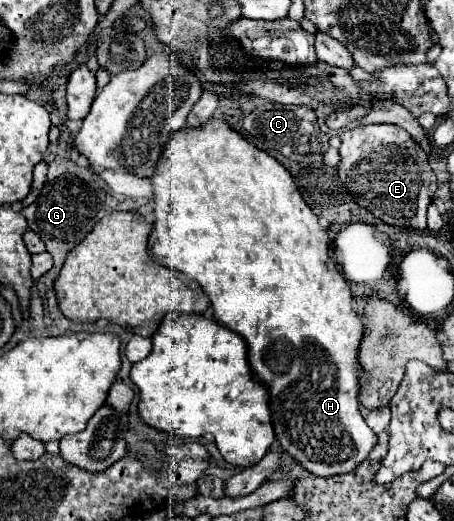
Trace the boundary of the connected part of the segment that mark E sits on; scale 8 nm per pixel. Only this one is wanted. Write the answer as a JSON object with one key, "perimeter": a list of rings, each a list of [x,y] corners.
{"perimeter":[[[368,124],[356,126],[340,136],[340,156],[342,162],[338,166],[338,176],[346,184],[348,192],[356,198],[356,202],[368,208],[372,214],[378,214],[386,224],[410,226],[410,228],[426,228],[426,208],[436,192],[436,176],[428,164],[428,154],[424,148],[400,126],[394,124]]]}

